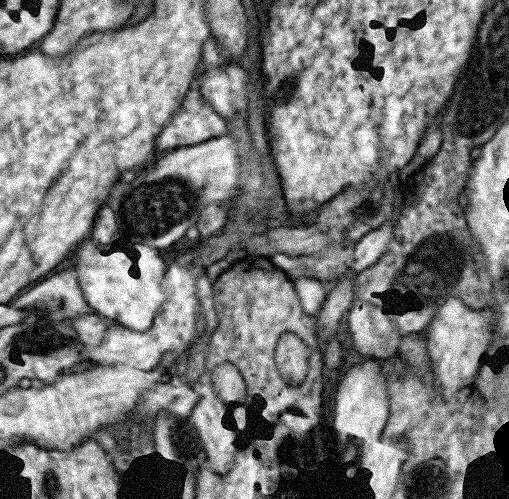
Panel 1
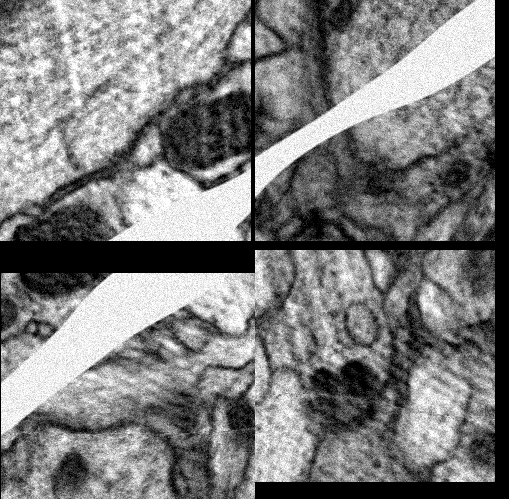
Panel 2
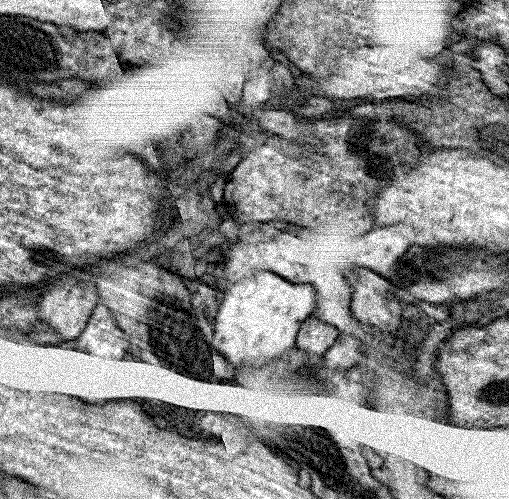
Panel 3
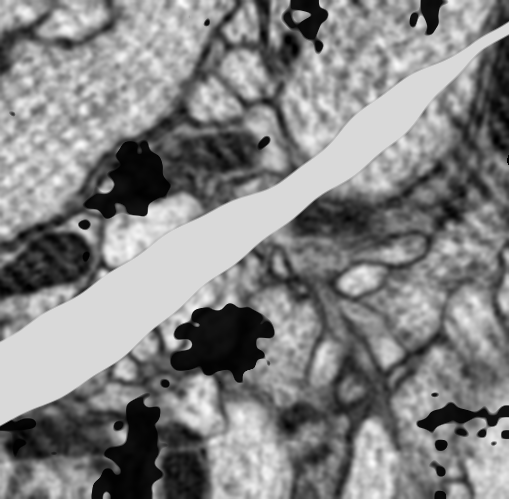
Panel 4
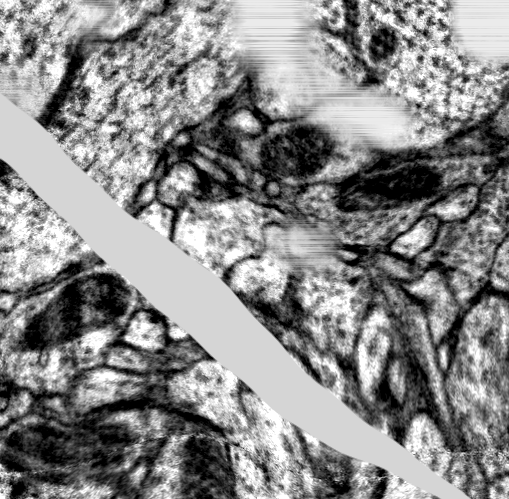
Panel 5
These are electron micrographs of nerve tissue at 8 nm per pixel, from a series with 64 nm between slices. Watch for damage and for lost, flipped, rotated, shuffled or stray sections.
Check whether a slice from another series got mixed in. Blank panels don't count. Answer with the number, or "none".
none

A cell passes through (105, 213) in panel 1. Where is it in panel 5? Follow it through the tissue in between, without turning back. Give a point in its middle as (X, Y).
(184, 179)

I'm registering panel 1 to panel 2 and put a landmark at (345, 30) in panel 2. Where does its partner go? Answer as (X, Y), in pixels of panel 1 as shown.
(291, 101)

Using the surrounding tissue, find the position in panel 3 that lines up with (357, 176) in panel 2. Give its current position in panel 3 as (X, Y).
(178, 179)

